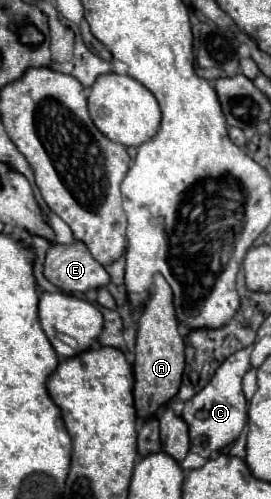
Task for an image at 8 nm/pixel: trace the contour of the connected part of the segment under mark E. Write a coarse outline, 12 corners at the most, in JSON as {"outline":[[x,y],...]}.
{"outline":[[80,241],[52,245],[44,277],[68,293],[110,281]]}

